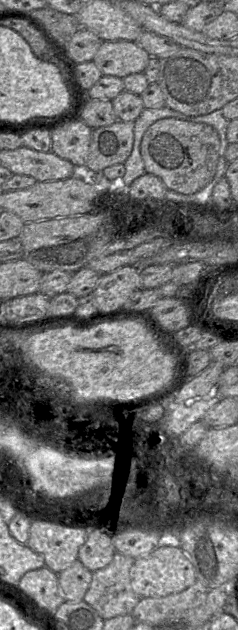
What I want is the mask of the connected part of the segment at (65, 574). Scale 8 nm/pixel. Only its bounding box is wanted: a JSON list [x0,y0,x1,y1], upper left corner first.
[58,559,92,602]

